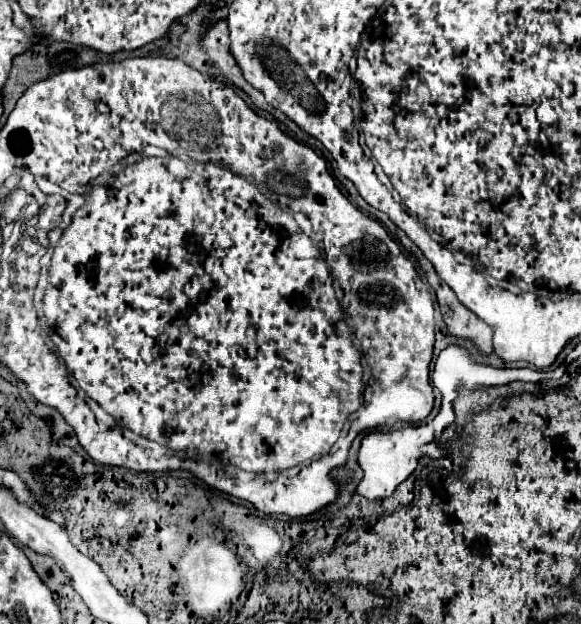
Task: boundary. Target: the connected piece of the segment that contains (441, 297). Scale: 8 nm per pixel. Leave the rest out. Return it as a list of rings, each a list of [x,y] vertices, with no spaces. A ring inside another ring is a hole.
[[[400,235],[400,243],[408,245],[406,249],[410,251],[410,255],[414,255],[418,259],[430,287],[436,289],[438,305],[440,305],[440,311],[444,315],[444,323],[446,323],[448,333],[458,337],[458,339],[472,341],[482,351],[482,355],[490,355],[492,353],[492,329],[456,299],[454,291],[436,275],[434,267],[422,255],[418,255],[414,251],[416,247],[412,247],[412,243],[410,243],[410,239],[406,235]]]

